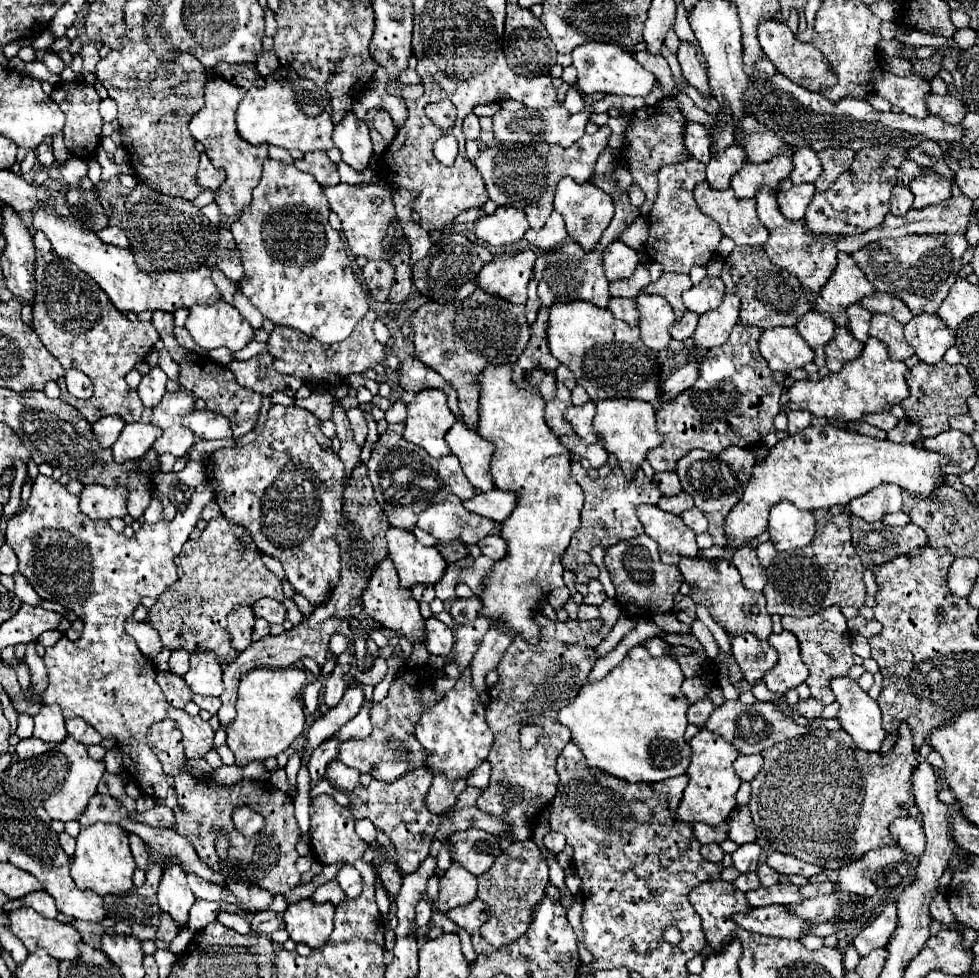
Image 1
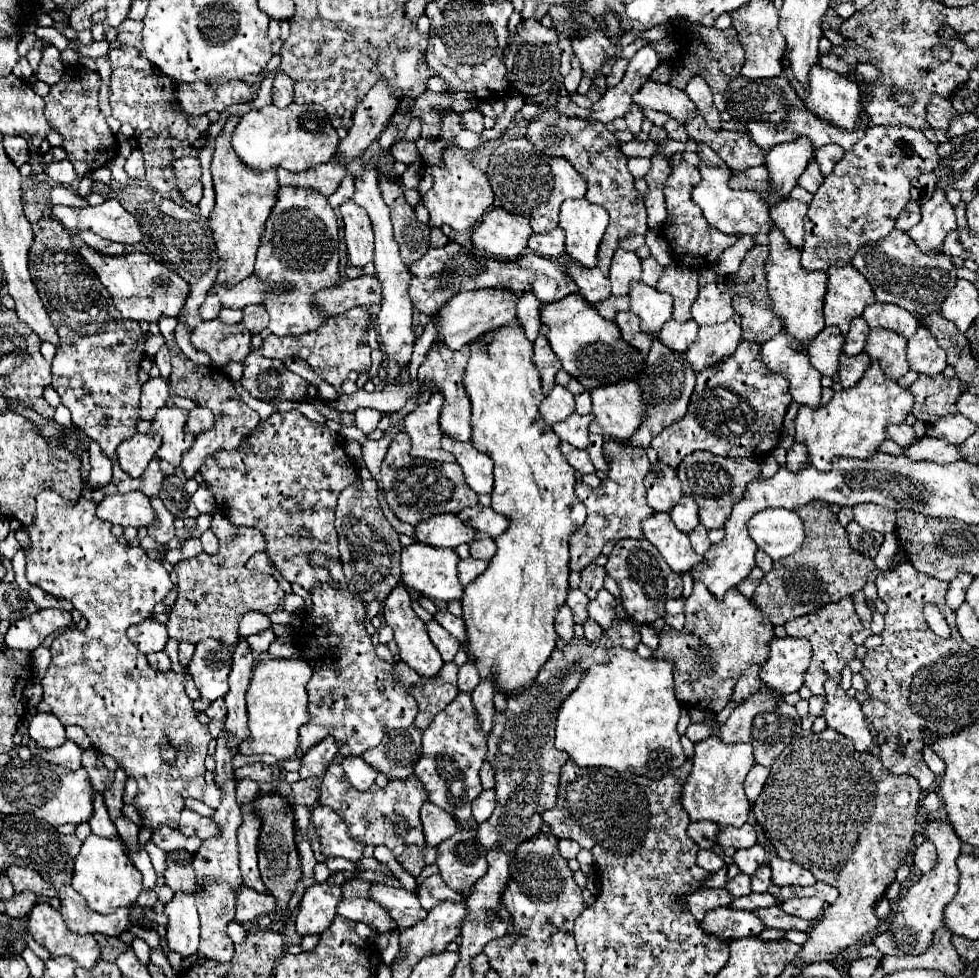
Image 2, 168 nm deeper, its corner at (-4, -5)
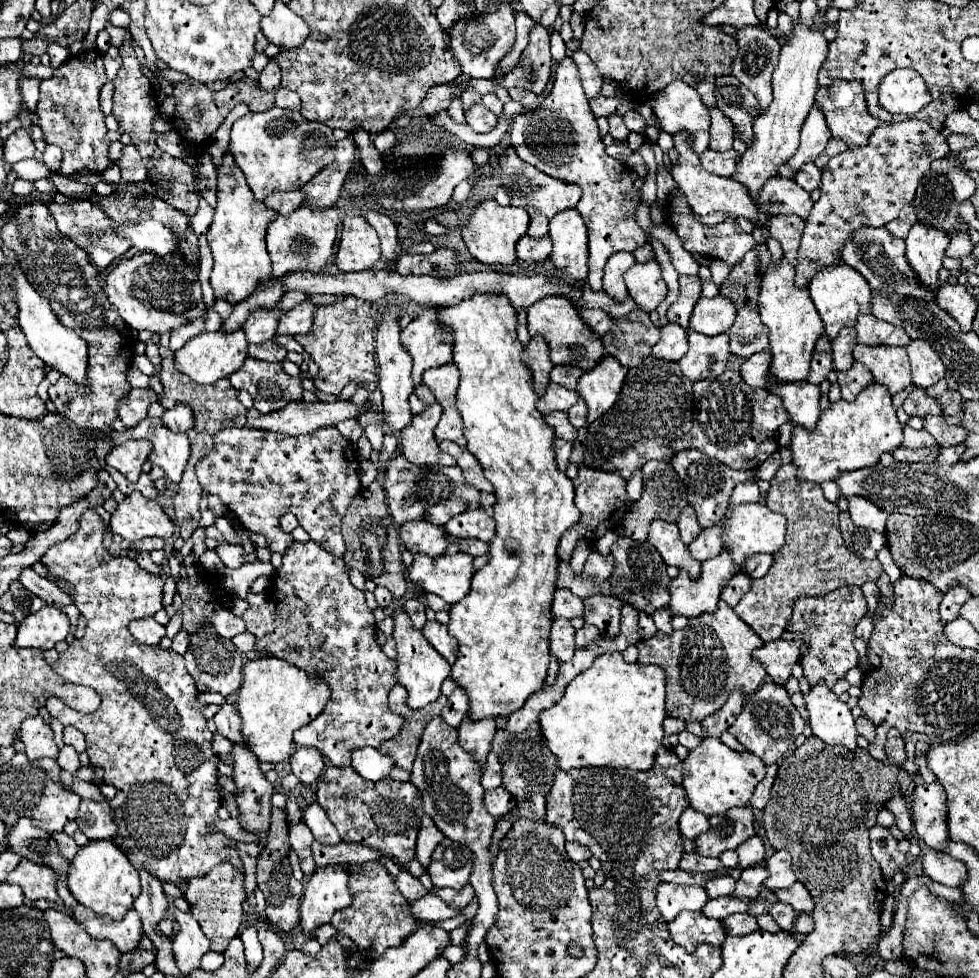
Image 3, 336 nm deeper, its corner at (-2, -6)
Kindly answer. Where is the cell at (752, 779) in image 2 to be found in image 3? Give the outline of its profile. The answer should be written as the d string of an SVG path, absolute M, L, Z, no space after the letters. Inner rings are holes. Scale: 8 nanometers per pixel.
M777 764L767 766L765 778L755 786L755 792L753 792L753 796L751 796L751 808L763 810L763 806L765 806L767 800L769 800L769 790L771 790L771 786L773 786L775 774L777 774Z

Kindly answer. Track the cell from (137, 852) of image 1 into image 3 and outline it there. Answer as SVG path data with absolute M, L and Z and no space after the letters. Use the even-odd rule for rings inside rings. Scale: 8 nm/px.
M83 800L81 808L77 812L75 822L79 828L87 834L89 840L97 838L113 838L117 832L117 824L111 818L111 806L109 802L93 802L93 800Z

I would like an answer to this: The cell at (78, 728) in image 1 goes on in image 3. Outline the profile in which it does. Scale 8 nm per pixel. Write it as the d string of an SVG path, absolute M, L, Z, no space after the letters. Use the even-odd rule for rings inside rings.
M65 726L63 730L63 742L73 746L79 754L85 752L85 736L75 728L75 726Z

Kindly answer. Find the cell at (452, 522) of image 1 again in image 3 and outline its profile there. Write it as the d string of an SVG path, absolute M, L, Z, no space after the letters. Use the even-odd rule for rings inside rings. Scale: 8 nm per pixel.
M427 520L405 522L399 528L399 538L409 552L425 552L429 556L441 556L449 546L445 526L431 524Z

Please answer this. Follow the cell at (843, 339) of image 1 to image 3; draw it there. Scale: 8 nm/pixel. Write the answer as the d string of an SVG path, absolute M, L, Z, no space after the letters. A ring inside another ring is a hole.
M855 362L847 372L839 372L837 380L841 386L841 396L845 400L855 400L855 396L873 382L873 374L861 362Z

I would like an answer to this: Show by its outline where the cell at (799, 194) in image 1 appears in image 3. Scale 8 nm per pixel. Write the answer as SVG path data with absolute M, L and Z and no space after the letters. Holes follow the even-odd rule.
M777 214L769 218L769 234L781 242L785 258L795 266L797 264L797 254L799 254L799 240L803 232L803 218L799 216L785 216Z

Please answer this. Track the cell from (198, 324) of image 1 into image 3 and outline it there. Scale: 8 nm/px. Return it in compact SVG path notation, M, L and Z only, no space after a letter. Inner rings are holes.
M243 330L237 332L203 332L199 336L193 336L181 350L175 352L175 366L179 372L187 374L191 380L199 384L213 384L219 378L227 378L233 374L247 358L247 338Z

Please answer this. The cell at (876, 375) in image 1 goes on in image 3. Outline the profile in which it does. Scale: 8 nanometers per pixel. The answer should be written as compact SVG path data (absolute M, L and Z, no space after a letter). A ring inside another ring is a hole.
M879 382L865 386L853 402L837 400L821 412L817 428L807 430L797 426L791 438L793 462L801 480L825 482L835 480L843 470L857 470L863 466L875 466L883 452L893 452L903 442L903 426L897 420L891 394Z

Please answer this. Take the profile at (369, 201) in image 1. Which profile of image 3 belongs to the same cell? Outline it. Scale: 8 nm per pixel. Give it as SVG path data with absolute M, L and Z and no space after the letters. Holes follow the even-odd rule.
M363 216L343 218L343 236L335 264L341 272L371 270L379 260L379 236Z

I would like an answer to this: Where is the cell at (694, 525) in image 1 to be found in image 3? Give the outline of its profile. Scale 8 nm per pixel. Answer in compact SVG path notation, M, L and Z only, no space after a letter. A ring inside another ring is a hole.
M713 526L713 528L705 528L699 532L699 536L689 544L691 556L699 562L713 558L719 554L719 550L723 550L723 540L721 540L721 526Z

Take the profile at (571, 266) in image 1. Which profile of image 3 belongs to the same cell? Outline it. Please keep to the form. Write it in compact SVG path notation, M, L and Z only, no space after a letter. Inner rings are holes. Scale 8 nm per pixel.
M571 58L559 62L551 94L535 110L513 118L509 142L517 150L519 158L537 166L541 172L581 186L583 196L577 210L587 218L589 226L587 284L591 290L599 292L603 286L603 268L607 258L621 250L633 252L647 242L647 236L635 220L635 212L641 202L639 192L635 190L627 166L605 152L595 116L579 82L577 66Z

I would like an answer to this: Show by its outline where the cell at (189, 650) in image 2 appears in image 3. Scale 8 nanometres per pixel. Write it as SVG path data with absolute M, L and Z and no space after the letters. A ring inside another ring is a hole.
M181 630L181 632L173 638L173 646L171 646L171 648L173 648L177 654L183 656L183 654L187 652L187 646L189 646L189 634Z

